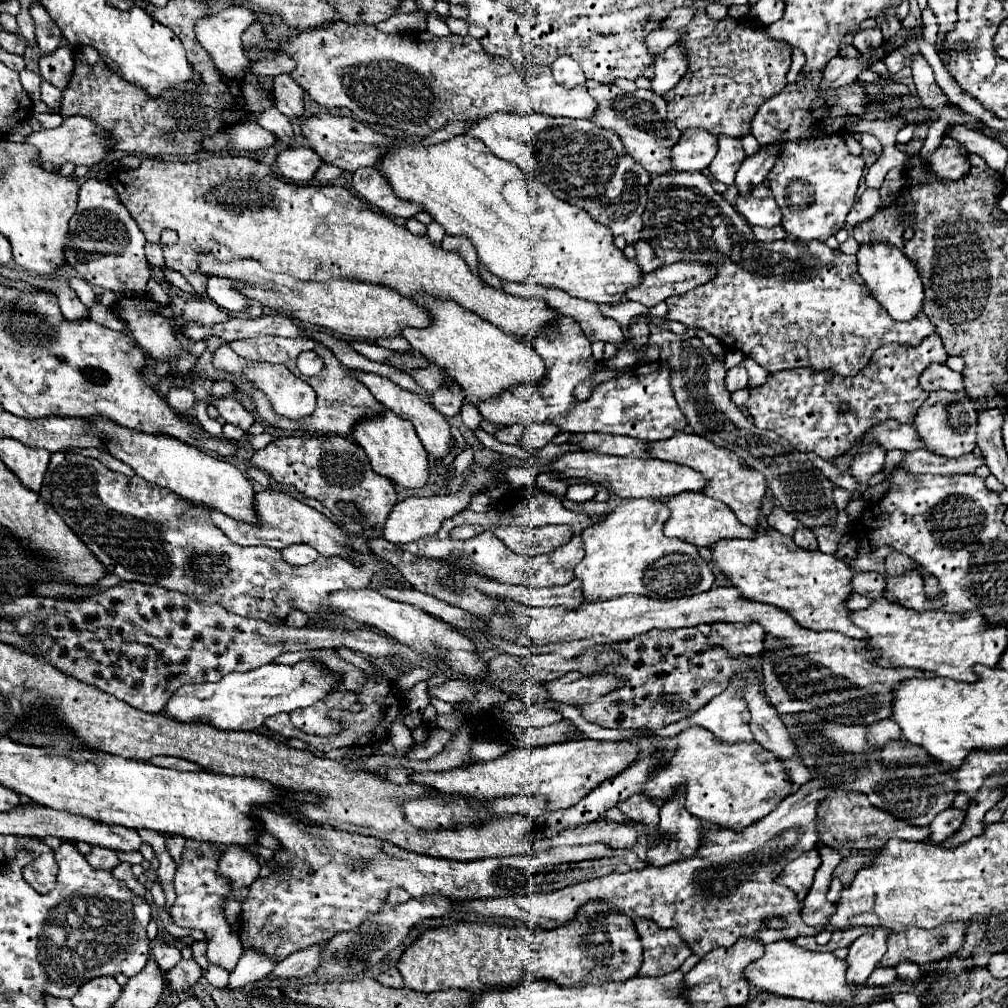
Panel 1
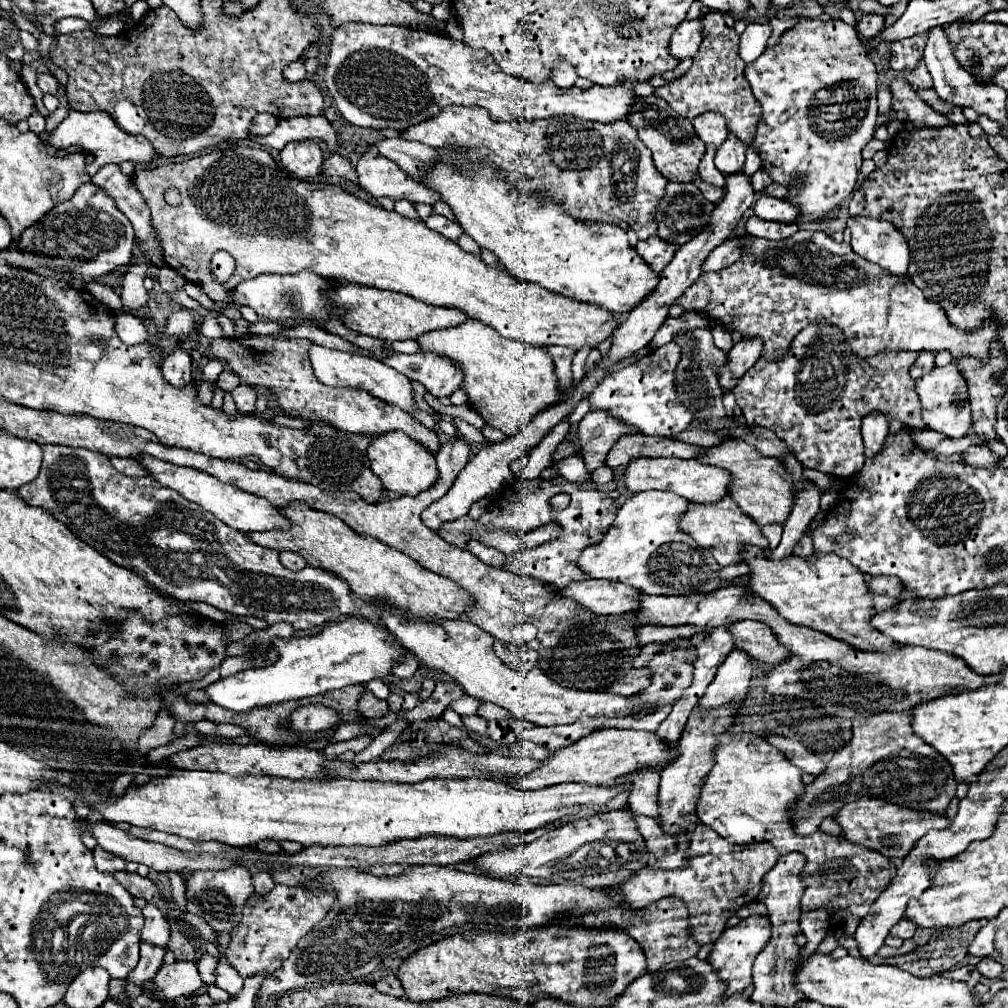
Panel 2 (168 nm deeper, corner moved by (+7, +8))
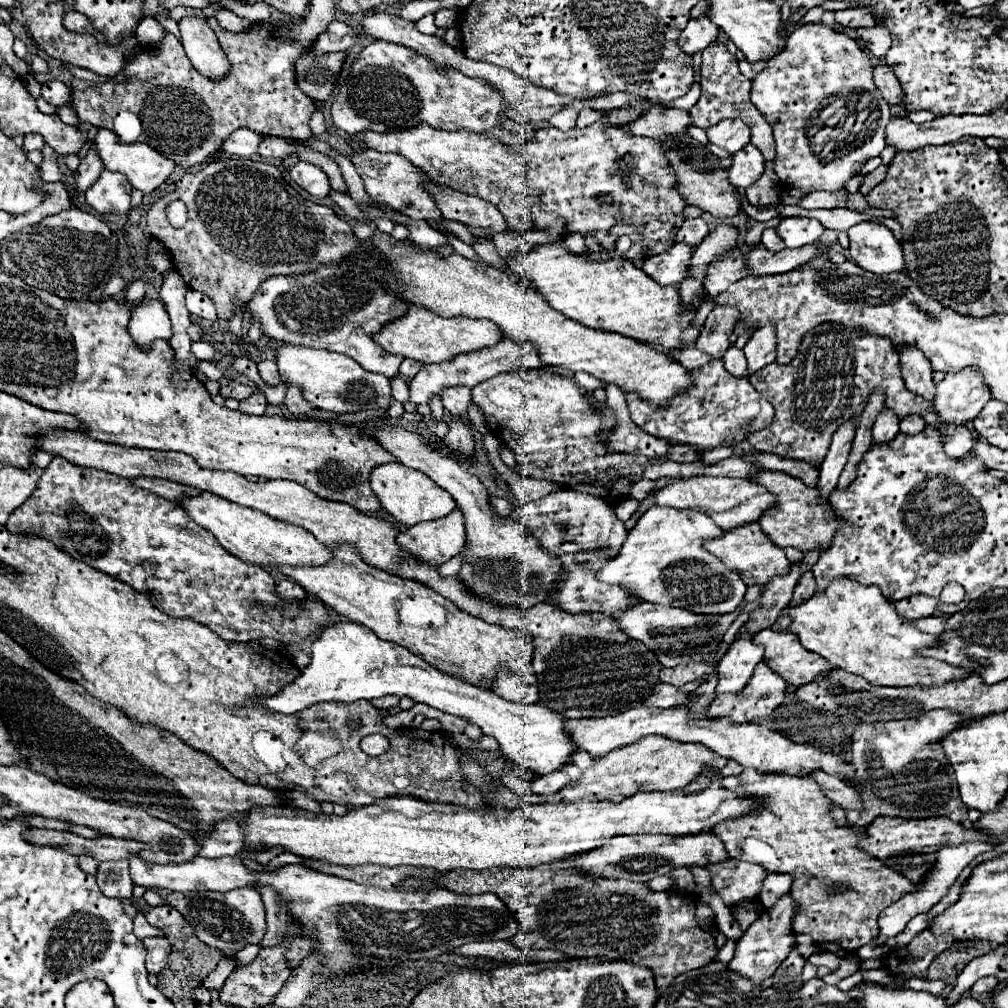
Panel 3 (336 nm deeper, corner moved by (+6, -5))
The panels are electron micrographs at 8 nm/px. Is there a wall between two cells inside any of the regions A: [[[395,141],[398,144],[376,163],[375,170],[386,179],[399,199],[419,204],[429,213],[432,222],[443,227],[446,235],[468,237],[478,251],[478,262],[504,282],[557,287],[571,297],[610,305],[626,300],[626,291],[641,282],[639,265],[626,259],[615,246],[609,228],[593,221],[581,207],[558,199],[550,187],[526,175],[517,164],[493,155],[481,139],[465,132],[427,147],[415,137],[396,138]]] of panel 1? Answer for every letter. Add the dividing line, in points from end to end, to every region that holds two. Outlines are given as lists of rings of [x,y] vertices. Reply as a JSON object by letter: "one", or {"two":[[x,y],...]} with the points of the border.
{"A":"one"}

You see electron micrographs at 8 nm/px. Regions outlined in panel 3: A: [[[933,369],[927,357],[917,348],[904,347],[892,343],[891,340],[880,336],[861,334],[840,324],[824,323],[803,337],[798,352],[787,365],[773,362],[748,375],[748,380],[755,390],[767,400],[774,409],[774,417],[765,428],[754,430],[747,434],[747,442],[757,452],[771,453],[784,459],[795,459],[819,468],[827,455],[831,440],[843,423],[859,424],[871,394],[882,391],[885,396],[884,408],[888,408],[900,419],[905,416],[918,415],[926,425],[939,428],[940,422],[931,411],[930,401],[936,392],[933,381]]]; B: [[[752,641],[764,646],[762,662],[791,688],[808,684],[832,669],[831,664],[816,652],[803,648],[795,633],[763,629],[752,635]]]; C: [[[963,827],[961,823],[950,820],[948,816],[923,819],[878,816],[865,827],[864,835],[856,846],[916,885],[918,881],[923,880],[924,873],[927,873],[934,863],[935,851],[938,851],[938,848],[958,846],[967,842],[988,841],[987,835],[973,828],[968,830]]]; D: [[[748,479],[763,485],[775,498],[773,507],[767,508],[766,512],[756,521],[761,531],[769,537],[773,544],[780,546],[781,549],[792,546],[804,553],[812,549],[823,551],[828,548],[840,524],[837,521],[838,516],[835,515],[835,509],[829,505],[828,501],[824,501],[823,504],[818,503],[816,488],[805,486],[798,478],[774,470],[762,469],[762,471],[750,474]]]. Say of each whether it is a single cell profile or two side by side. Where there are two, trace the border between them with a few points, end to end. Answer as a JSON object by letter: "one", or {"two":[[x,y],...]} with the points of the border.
{"A":{"two":[[894,343],[893,346],[897,350],[903,383],[909,390],[929,401]]},"B":"one","C":"one","D":"one"}

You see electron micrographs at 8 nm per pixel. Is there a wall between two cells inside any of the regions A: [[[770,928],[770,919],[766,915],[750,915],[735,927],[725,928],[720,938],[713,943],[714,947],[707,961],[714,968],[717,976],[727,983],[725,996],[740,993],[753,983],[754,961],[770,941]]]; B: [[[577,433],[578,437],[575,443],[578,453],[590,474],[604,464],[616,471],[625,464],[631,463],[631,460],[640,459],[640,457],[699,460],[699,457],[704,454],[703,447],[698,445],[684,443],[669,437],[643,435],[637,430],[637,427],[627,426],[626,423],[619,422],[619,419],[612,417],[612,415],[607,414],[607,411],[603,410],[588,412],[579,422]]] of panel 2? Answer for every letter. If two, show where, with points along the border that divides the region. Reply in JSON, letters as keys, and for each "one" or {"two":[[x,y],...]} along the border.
{"A":"one","B":{"two":[[639,433],[623,435],[607,452],[605,463]]}}

